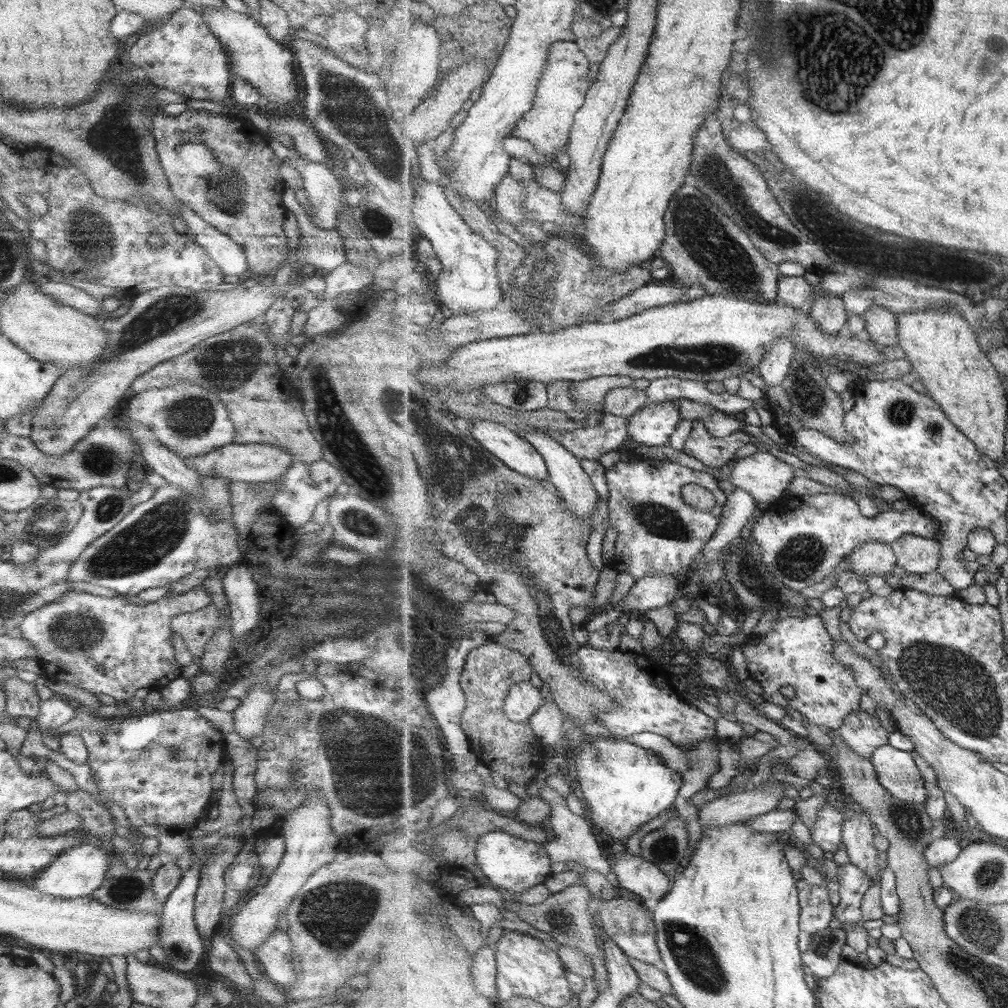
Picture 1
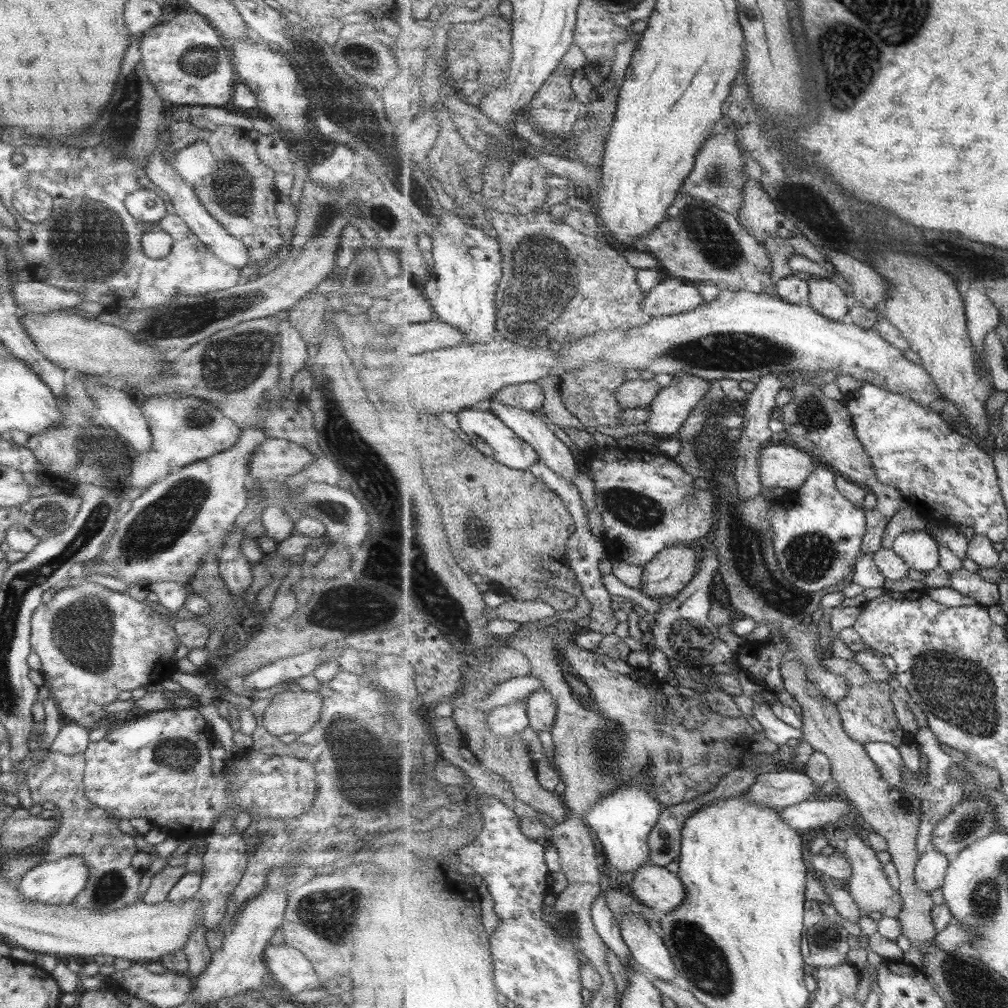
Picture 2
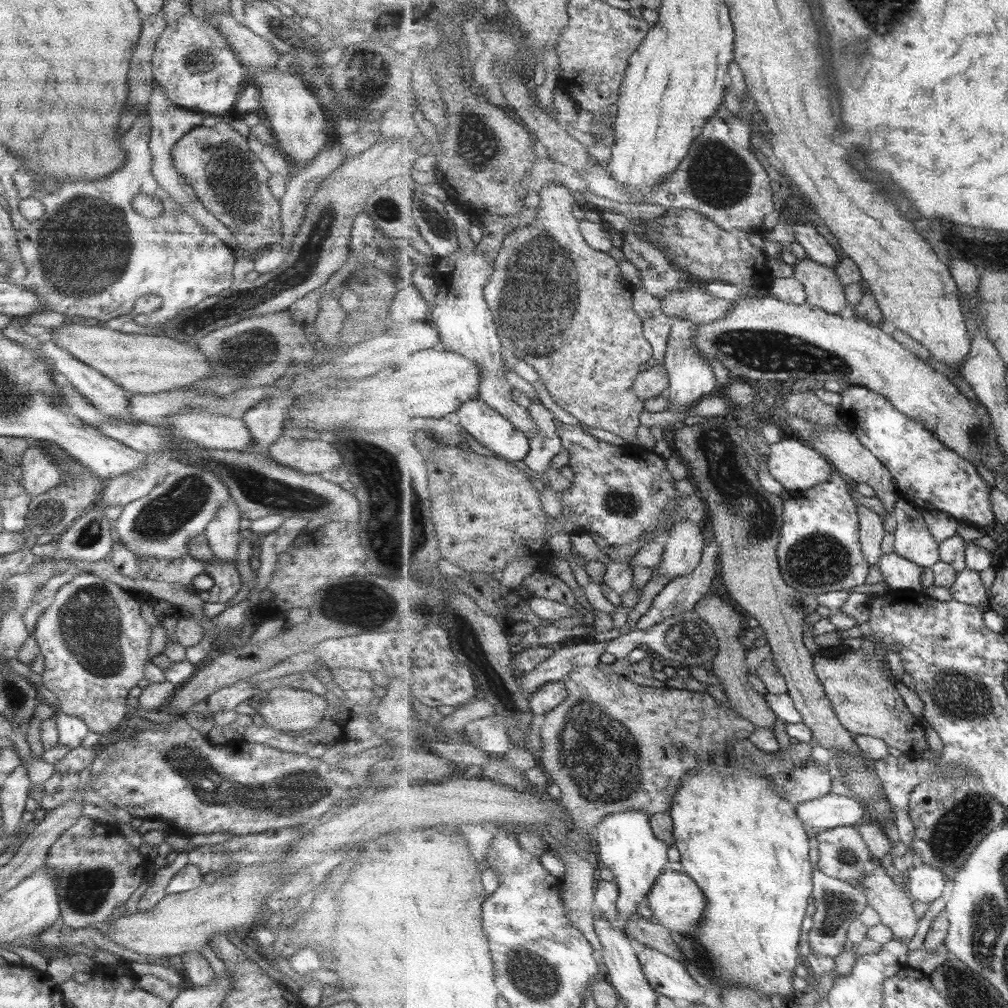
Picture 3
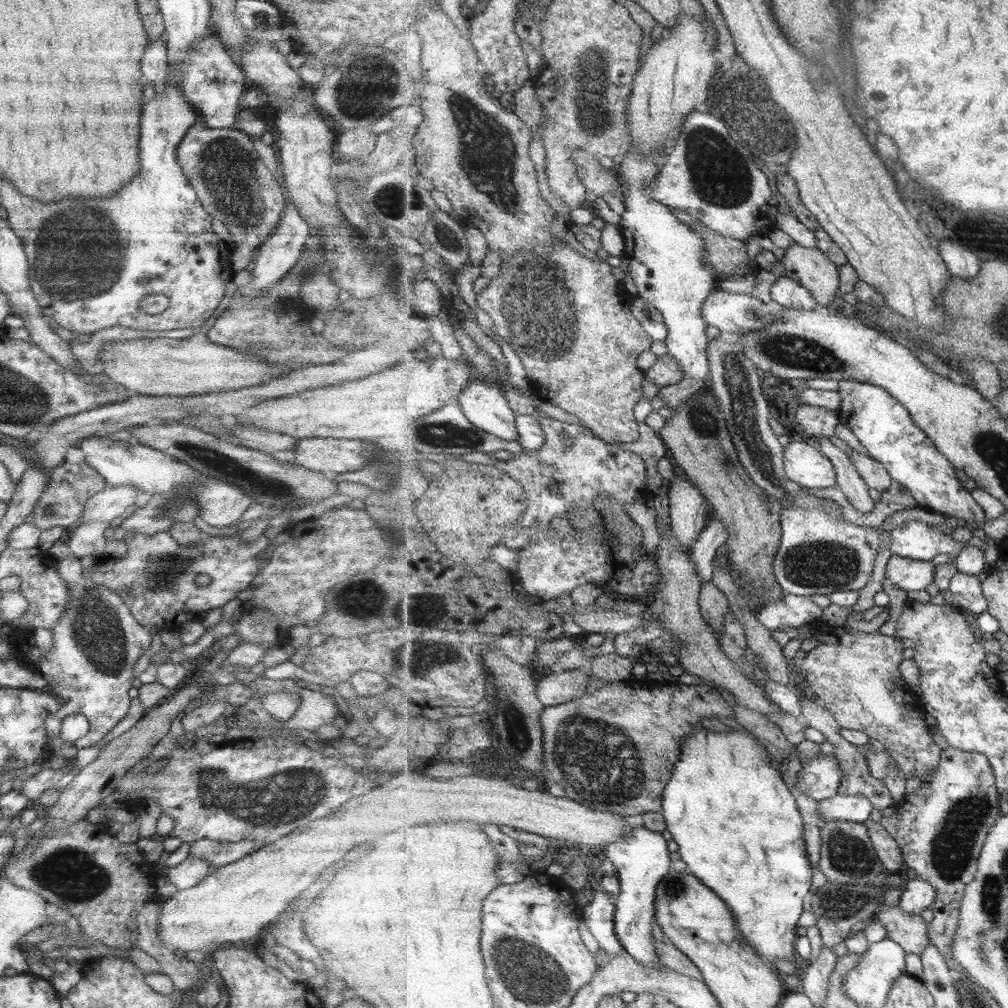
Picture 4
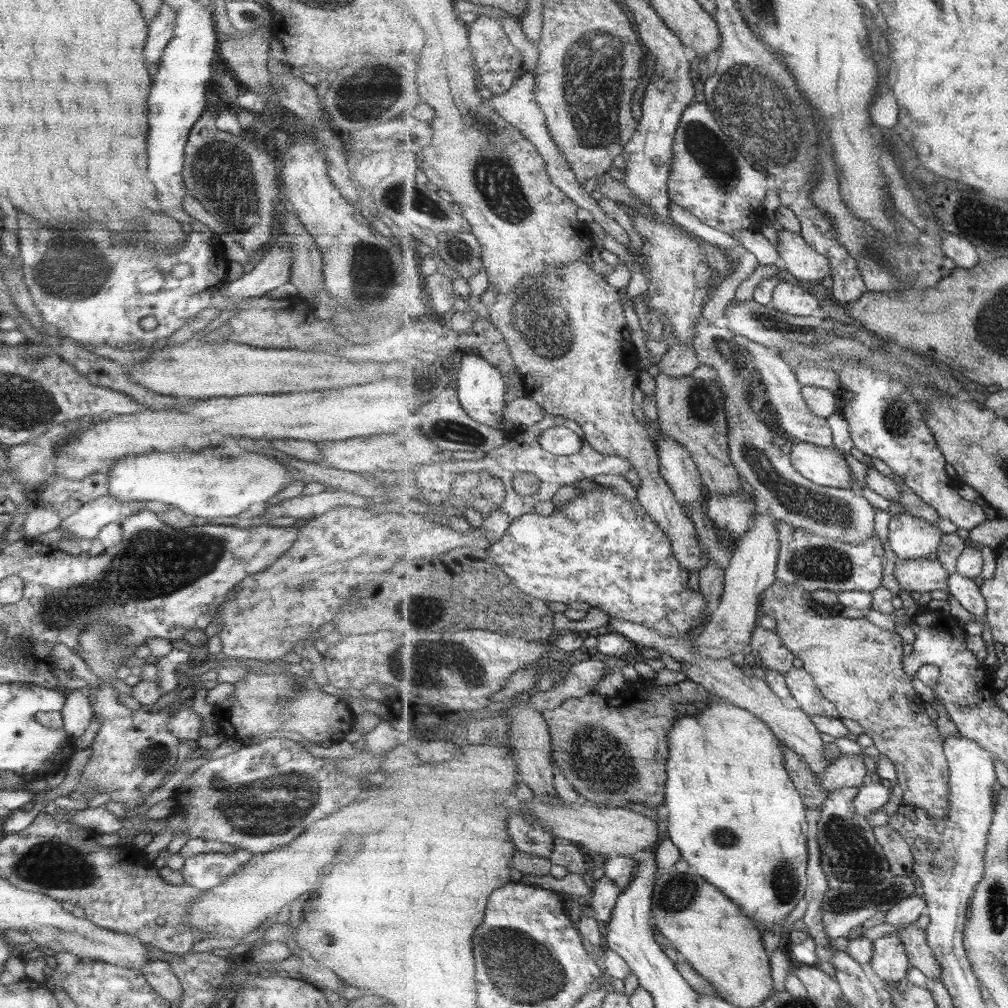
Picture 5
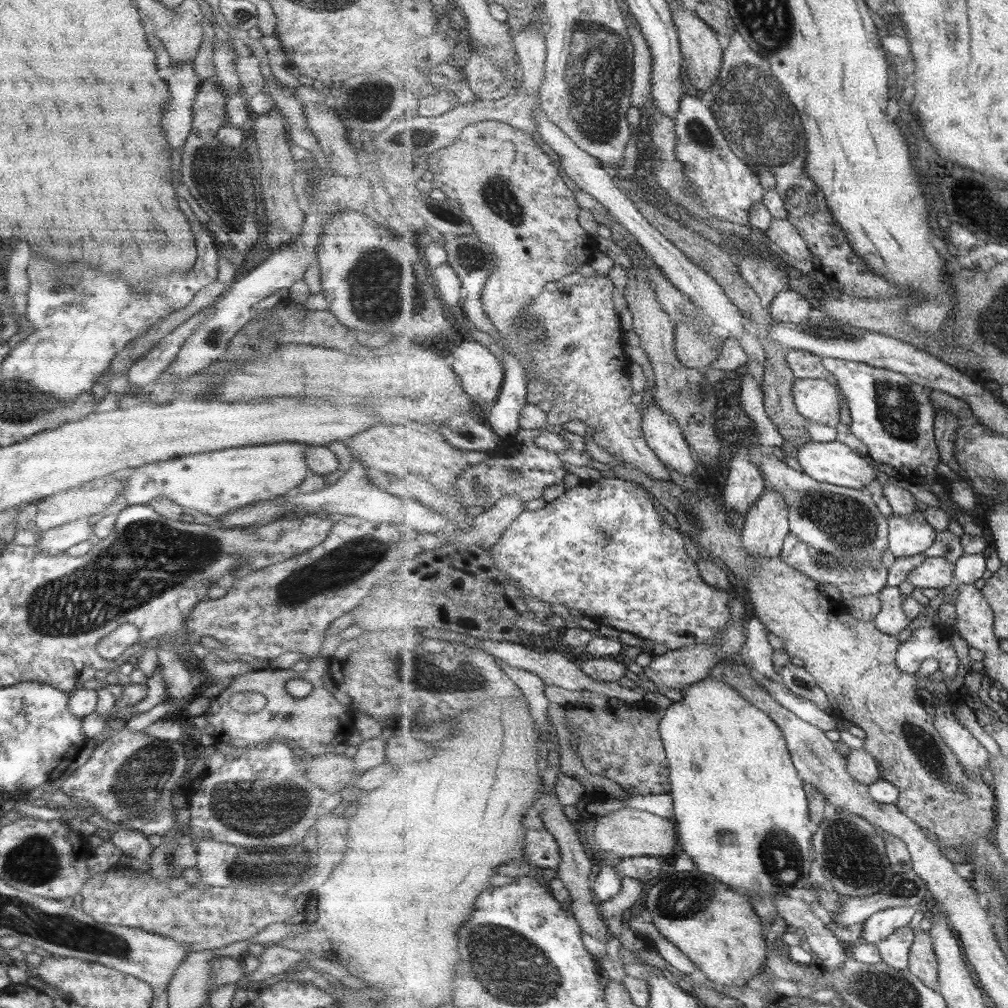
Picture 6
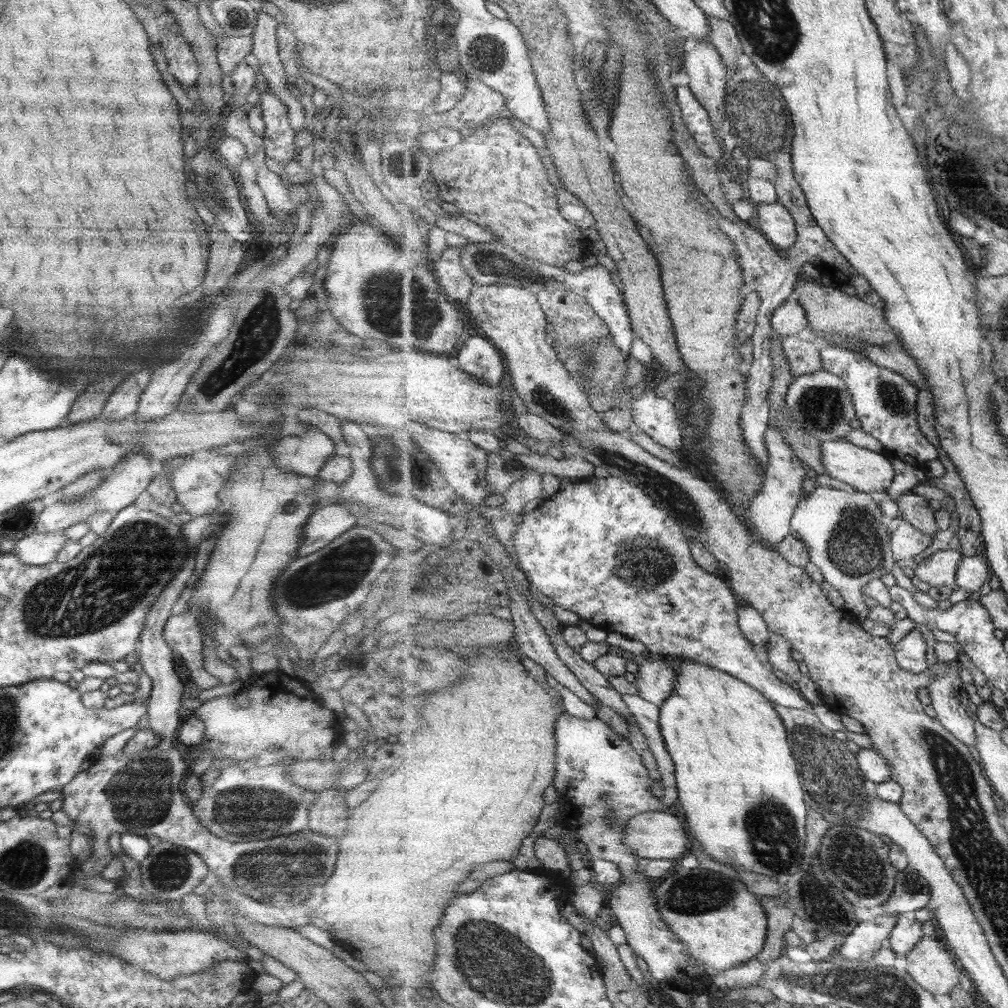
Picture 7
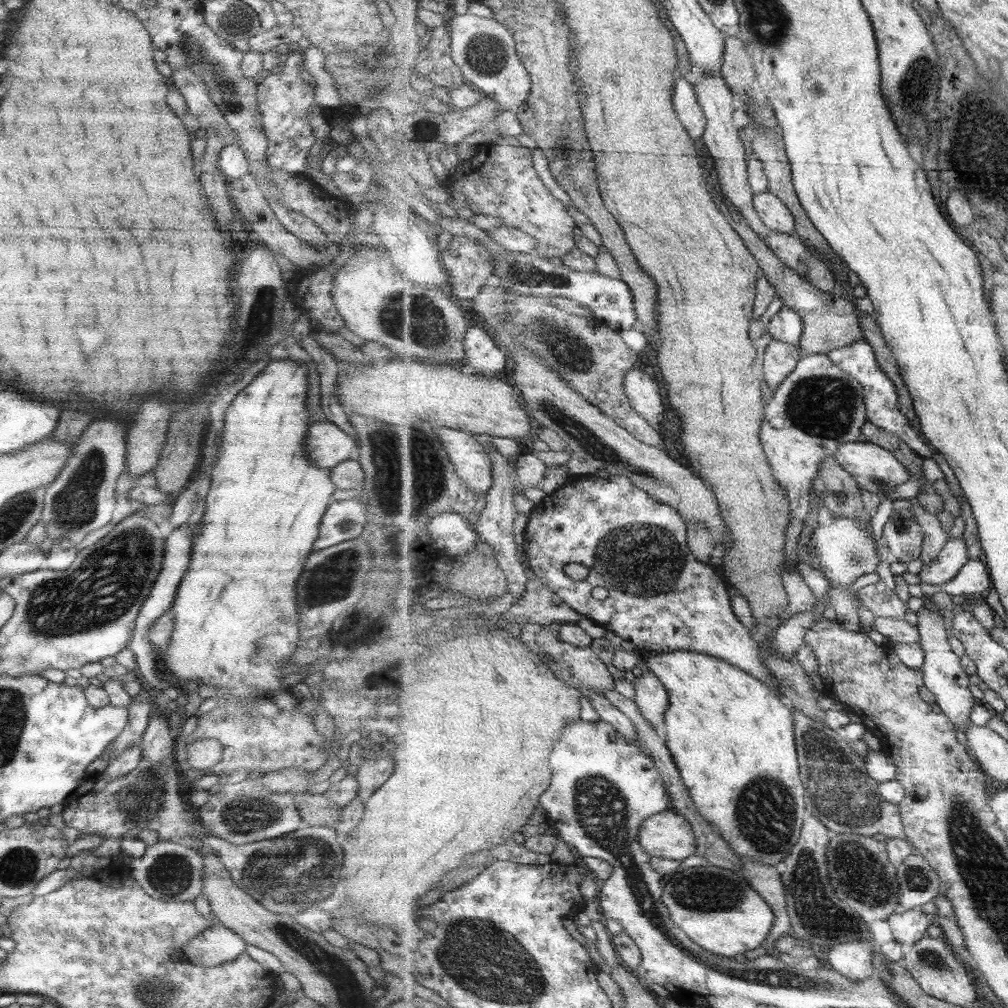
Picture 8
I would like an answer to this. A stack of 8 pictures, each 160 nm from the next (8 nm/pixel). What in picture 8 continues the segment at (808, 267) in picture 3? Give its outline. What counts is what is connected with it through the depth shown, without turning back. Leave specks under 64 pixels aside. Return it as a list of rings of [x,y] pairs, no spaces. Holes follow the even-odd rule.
[[[770,191],[754,196],[754,207],[766,225],[775,232],[796,234],[796,218],[792,210]]]

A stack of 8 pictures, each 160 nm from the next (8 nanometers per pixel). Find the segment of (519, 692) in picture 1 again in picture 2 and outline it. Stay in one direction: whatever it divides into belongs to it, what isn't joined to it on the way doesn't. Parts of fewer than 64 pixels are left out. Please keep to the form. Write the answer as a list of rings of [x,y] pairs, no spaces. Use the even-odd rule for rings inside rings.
[[[526,700],[494,708],[488,714],[486,725],[494,731],[494,734],[499,735],[511,736],[523,732],[530,726]]]

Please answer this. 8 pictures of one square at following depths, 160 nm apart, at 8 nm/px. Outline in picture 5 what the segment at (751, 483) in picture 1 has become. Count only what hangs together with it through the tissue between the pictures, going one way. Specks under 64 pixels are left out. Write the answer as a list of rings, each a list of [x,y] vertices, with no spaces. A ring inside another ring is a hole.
[[[799,441],[791,446],[789,454],[795,468],[821,486],[851,489],[854,485],[851,466],[839,447],[825,448]]]

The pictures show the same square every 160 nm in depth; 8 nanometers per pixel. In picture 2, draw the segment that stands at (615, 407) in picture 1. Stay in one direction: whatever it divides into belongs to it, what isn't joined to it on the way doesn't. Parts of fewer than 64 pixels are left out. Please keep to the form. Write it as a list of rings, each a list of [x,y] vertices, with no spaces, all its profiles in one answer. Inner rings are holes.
[[[639,377],[635,380],[626,380],[625,384],[617,389],[616,397],[623,405],[624,410],[640,410],[650,408],[661,389],[659,382]]]

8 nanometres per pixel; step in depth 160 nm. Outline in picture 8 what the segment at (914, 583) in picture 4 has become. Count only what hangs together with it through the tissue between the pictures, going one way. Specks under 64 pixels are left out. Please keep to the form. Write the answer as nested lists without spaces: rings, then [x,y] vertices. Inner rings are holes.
[[[950,538],[937,561],[924,565],[918,574],[921,582],[945,584],[953,581],[972,559],[967,544],[961,538]]]

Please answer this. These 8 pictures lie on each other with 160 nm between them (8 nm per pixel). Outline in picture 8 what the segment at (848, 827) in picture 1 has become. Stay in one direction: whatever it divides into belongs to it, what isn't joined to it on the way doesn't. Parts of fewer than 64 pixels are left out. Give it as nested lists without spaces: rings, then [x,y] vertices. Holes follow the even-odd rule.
[[[929,935],[923,937],[921,941],[904,950],[902,961],[927,994],[961,1007],[965,1007],[969,1002],[977,1002],[977,988],[973,986],[973,980],[965,970],[965,963],[944,938],[930,938]]]

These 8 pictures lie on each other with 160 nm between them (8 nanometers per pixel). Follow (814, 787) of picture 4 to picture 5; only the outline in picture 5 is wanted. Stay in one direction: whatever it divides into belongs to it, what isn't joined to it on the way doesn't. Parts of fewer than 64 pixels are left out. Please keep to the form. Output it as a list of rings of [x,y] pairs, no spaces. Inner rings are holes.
[[[839,755],[832,761],[824,776],[818,776],[824,791],[830,794],[837,789],[859,786],[868,782],[869,770],[861,755]]]

